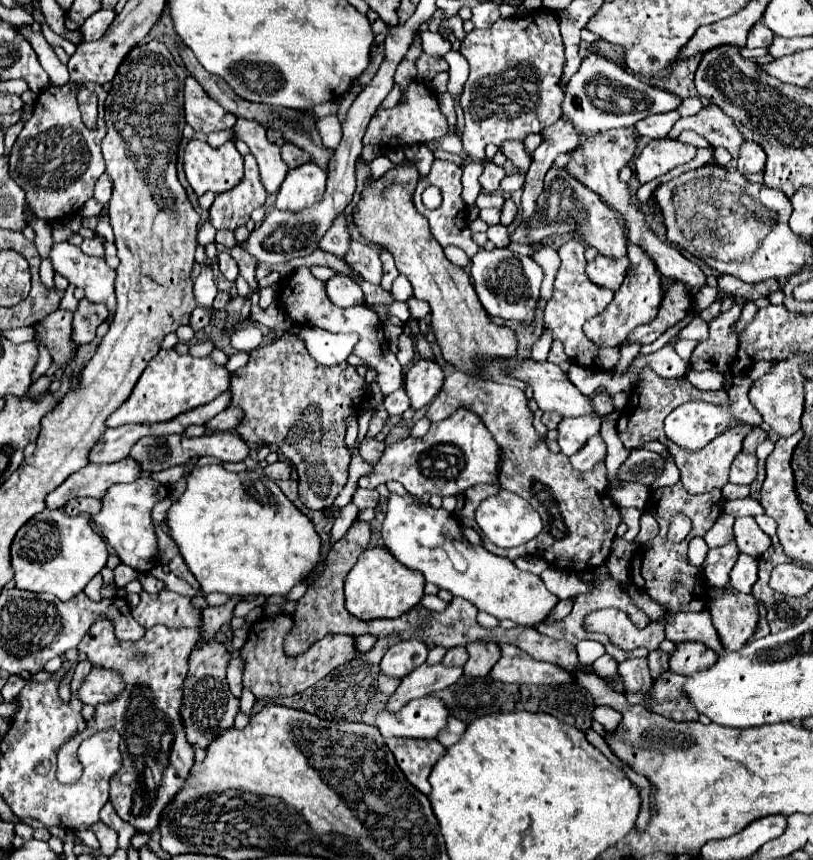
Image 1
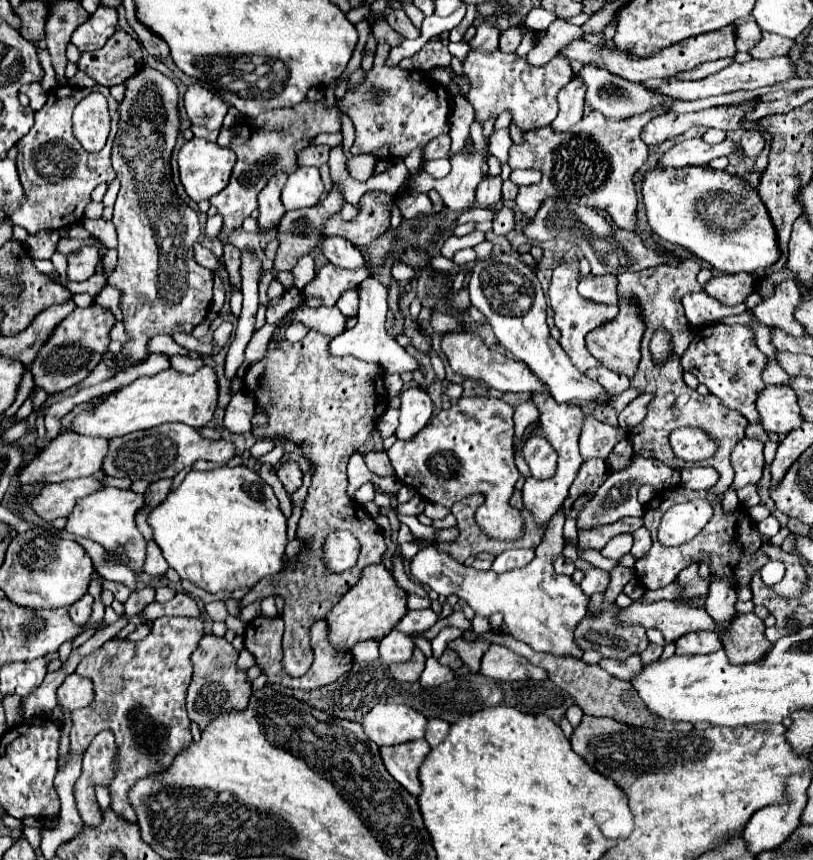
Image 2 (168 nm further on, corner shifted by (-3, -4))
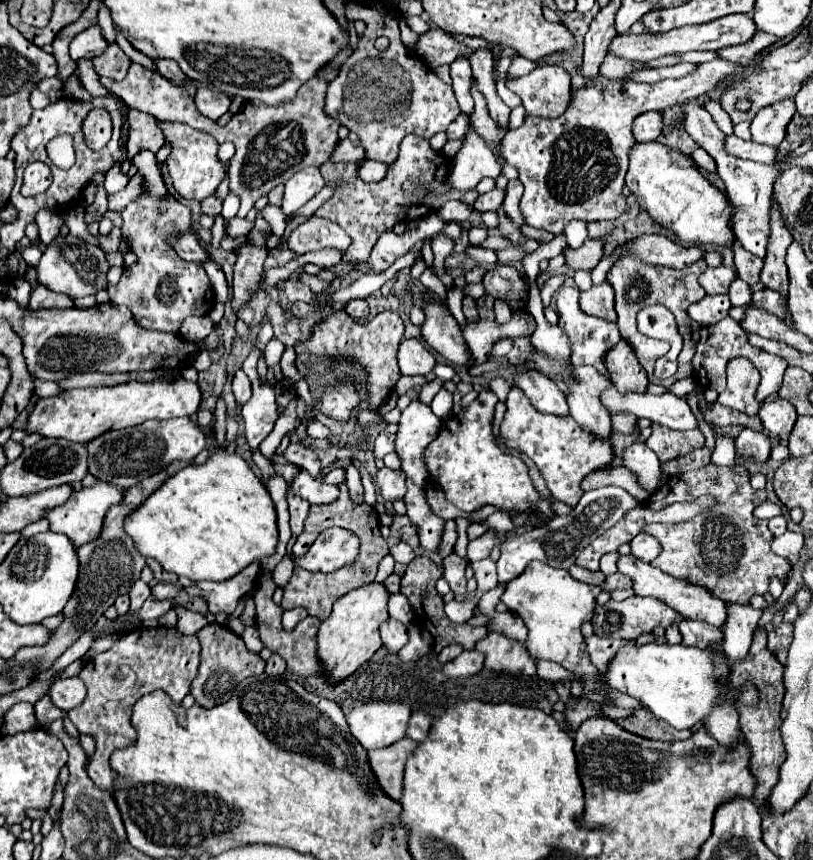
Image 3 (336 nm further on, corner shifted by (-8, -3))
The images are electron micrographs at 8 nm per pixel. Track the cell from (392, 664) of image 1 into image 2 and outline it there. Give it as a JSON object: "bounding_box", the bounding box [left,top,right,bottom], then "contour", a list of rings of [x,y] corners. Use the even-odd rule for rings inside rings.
{"bounding_box":[380,629,415,665],"contour":[[[392,629],[382,641],[380,641],[380,659],[388,665],[392,663],[404,663],[412,657],[415,644],[410,635],[400,633]]]}

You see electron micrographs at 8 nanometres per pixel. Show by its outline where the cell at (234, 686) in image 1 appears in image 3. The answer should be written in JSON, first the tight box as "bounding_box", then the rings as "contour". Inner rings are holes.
{"bounding_box":[241,626,263,654],"contour":[[[255,626],[245,628],[245,632],[243,632],[243,636],[241,636],[241,638],[245,640],[245,646],[247,646],[251,652],[259,654],[259,652],[263,650],[263,644],[261,644],[261,640],[257,638],[257,630],[255,630]]]}

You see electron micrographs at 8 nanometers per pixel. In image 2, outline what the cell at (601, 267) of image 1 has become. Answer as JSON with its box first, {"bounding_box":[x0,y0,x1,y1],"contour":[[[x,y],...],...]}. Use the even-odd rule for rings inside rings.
{"bounding_box":[578,275,616,305],"contour":[[[586,275],[580,283],[578,283],[578,293],[594,303],[602,303],[602,305],[616,305],[616,275]]]}

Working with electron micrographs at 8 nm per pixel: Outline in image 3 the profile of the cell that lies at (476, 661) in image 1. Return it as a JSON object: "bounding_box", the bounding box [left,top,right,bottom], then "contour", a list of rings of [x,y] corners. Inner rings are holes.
{"bounding_box":[401,556,487,652],"contour":[[[417,556],[415,560],[411,560],[405,574],[401,576],[401,592],[409,598],[409,604],[413,606],[415,622],[433,634],[433,638],[435,638],[433,650],[435,652],[439,652],[441,648],[445,648],[449,644],[461,644],[465,650],[475,650],[475,644],[487,636],[487,628],[485,626],[475,628],[475,626],[469,626],[469,624],[457,626],[457,624],[449,622],[449,618],[443,612],[443,598],[435,590],[435,582],[439,578],[441,578],[441,570],[427,556]]]}

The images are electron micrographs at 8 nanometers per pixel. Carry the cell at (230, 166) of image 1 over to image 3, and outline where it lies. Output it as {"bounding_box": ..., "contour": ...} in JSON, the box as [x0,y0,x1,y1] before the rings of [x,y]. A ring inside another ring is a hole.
{"bounding_box":[159,122,227,200],"contour":[[[159,122],[159,126],[165,132],[165,140],[171,142],[171,154],[167,158],[167,168],[169,168],[169,176],[173,178],[173,186],[175,190],[187,198],[187,200],[205,200],[211,194],[215,194],[217,186],[225,180],[227,176],[227,166],[219,160],[217,156],[217,148],[219,144],[215,142],[215,138],[207,132],[201,130],[193,130],[187,124],[167,124],[167,122]]]}

